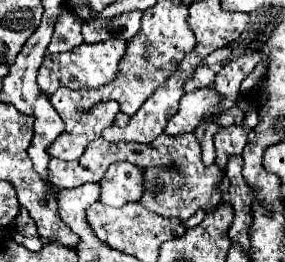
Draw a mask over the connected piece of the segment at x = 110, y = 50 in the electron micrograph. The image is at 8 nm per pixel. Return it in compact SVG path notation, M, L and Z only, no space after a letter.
M114 38L110 42L98 42L98 44L82 44L70 52L62 54L46 54L42 68L38 70L38 86L46 90L46 94L54 94L56 88L68 86L72 90L80 88L98 88L116 78L118 74L118 64L122 56L126 54L126 44L120 38Z

